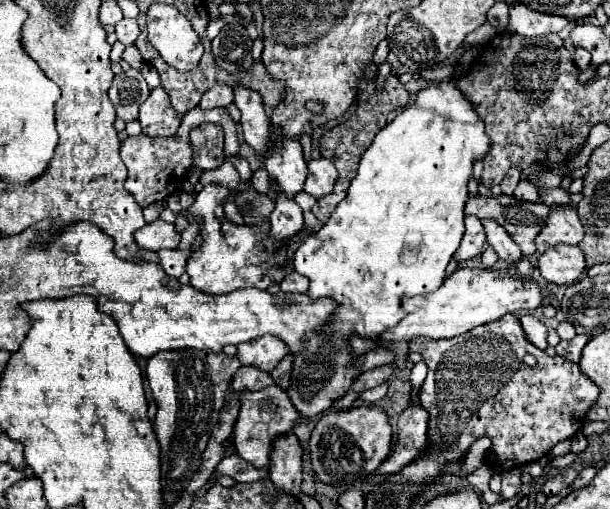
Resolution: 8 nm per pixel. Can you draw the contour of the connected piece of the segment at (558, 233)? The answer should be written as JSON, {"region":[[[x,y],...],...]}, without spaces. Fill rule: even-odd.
{"region":[[[553,209],[545,227],[537,235],[537,251],[543,253],[555,245],[579,245],[581,237],[585,235],[583,225],[579,221],[579,215],[575,209]]]}

